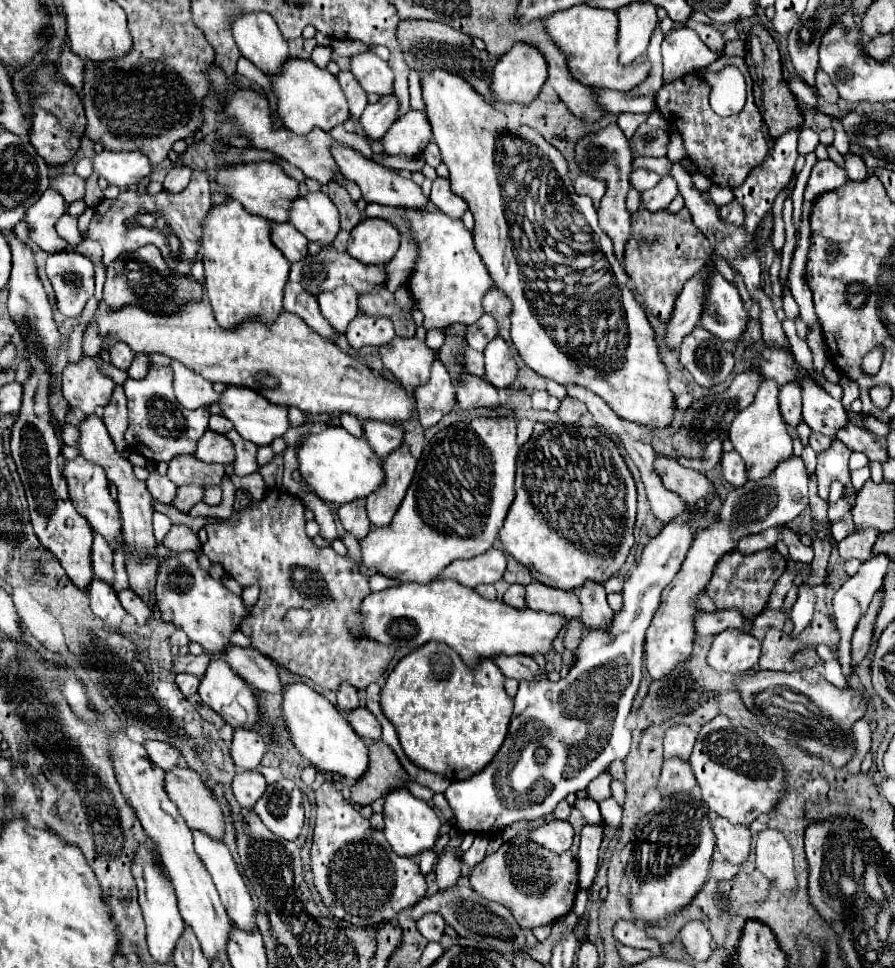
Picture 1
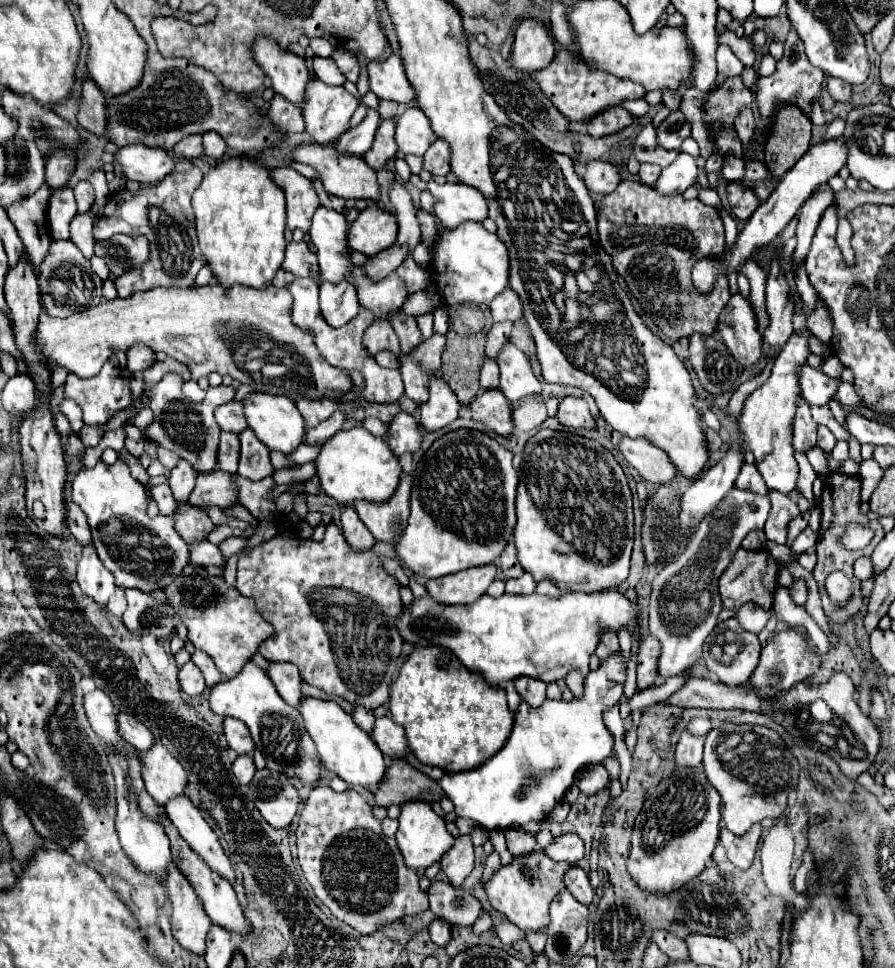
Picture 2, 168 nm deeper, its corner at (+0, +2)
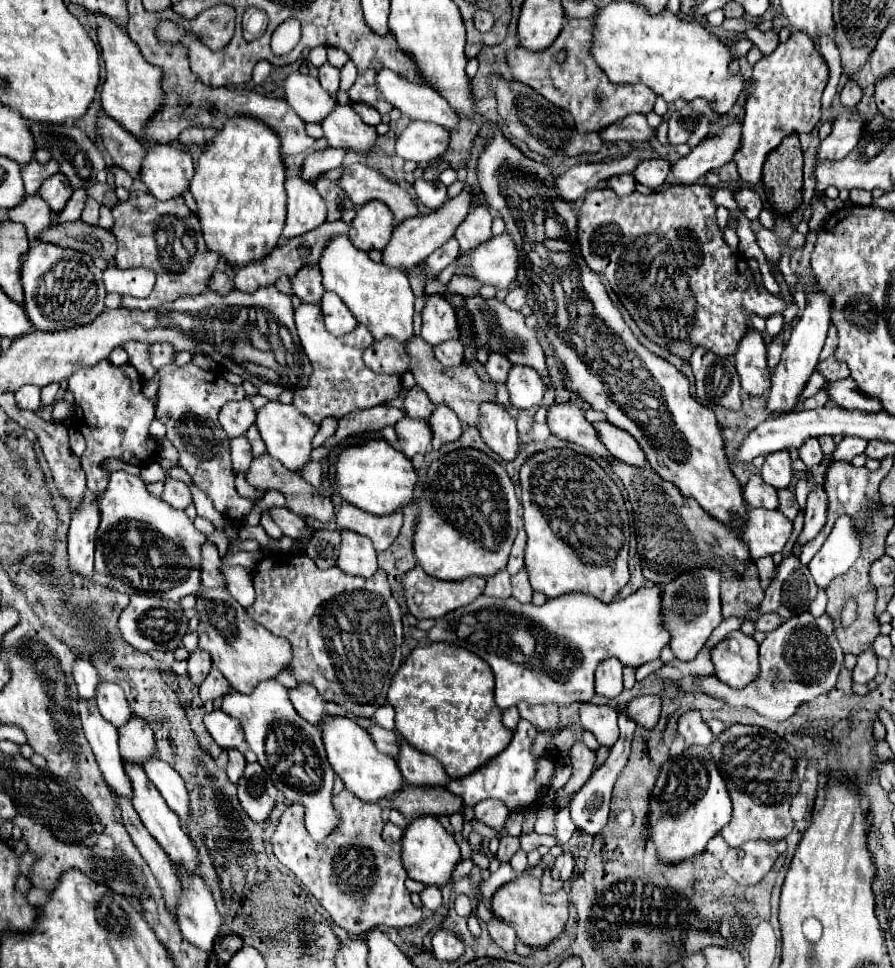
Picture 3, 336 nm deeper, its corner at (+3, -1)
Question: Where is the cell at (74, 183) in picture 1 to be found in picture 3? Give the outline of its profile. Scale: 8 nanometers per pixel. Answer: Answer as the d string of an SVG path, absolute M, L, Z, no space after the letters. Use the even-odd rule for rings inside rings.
M87 197L81 221L89 223L89 225L97 225L97 219L99 219L99 203L93 197Z

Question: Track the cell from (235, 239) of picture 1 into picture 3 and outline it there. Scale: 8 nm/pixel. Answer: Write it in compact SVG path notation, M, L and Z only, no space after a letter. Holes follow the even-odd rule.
M229 119L227 127L203 149L189 189L197 201L207 249L219 253L229 267L261 261L279 245L287 213L285 165L277 135L263 123Z

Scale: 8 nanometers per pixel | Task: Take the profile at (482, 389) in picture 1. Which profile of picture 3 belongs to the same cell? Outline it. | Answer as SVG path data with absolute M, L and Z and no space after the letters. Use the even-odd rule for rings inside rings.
M483 403L479 407L479 431L483 441L493 449L501 459L513 461L519 451L519 435L515 419L499 403Z

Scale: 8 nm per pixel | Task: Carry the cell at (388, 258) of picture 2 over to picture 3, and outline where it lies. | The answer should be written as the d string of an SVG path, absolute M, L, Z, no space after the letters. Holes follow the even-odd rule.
M465 185L463 193L453 197L447 207L443 211L433 211L431 215L425 217L413 217L413 219L405 219L401 225L397 225L393 229L393 237L389 241L389 245L383 251L383 265L387 265L389 269L399 269L399 271L407 271L413 265L421 263L423 259L427 259L437 247L441 247L447 239L453 237L455 227L463 221L463 215L467 215L467 211L471 209L471 203L475 203L475 195L471 191L469 185Z

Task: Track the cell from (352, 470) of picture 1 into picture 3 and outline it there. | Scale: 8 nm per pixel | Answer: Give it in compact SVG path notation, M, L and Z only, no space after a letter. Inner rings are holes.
M365 439L363 443L343 447L335 457L331 471L335 475L335 493L343 501L373 515L387 515L407 505L417 481L411 461L383 439Z

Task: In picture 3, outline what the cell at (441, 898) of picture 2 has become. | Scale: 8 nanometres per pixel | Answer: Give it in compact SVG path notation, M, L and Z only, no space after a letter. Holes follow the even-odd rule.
M435 885L425 887L421 891L421 901L423 901L423 907L427 907L431 911L441 907L441 891L439 891L439 887L435 887Z

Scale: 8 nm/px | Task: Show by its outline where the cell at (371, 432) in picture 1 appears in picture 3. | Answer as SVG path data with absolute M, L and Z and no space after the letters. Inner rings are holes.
M403 417L397 425L397 439L401 453L405 457L413 457L417 453L425 455L431 451L431 427L427 427L425 419L413 419L413 417Z

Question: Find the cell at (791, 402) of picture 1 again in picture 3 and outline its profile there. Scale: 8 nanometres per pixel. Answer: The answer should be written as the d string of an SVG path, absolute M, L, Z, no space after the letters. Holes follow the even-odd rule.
M817 437L807 439L807 441L797 449L797 453L799 453L799 459L805 463L807 469L813 469L815 465L819 465L819 463L821 463L821 457L823 457L823 451L821 451L821 447L819 447Z

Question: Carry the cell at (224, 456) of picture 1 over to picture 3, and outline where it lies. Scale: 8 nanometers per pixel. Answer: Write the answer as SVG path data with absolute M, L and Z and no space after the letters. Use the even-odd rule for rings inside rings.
M245 437L231 439L231 461L235 473L245 473L251 463L251 447Z

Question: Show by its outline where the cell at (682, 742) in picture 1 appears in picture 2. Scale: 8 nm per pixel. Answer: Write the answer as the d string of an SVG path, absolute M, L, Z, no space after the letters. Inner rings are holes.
M694 716L688 724L688 730L694 732L694 734L708 734L712 730L712 720L706 718L706 716Z

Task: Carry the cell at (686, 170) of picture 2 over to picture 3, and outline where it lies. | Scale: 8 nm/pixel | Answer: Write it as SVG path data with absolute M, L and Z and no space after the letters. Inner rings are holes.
M733 121L715 137L699 143L687 157L681 157L671 165L671 175L681 185L697 183L707 171L719 169L733 159L741 143L741 125Z

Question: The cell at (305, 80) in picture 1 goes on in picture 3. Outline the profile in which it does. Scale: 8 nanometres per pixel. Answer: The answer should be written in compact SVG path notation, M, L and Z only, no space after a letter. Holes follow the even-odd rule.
M337 103L321 121L323 137L331 147L347 147L351 151L369 151L377 139L375 127L361 121L351 105Z

